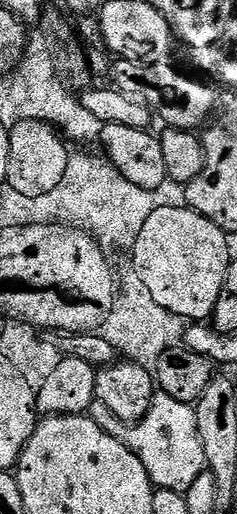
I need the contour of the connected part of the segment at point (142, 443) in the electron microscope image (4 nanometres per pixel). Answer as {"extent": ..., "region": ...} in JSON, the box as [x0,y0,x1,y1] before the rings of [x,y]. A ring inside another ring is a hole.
{"extent":[88,392,207,493],"region":[[[157,392],[152,399],[150,412],[130,426],[124,426],[102,402],[93,402],[88,415],[104,432],[121,438],[127,444],[142,461],[155,488],[168,488],[183,493],[207,468],[201,437],[198,435],[195,408],[191,404],[176,401],[169,394]]]}

